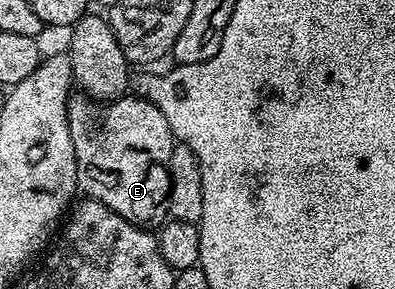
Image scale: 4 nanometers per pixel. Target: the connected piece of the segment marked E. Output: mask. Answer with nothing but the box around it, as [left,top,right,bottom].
[69,95,175,230]

